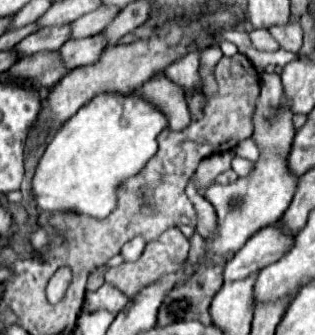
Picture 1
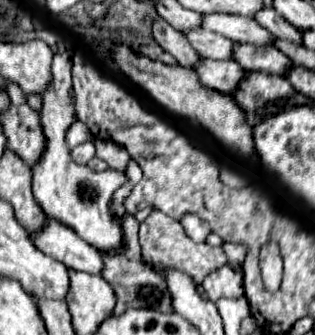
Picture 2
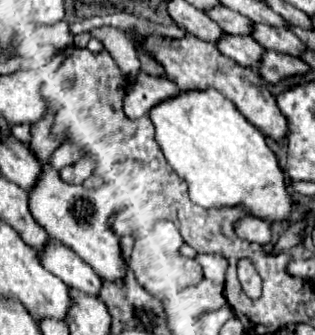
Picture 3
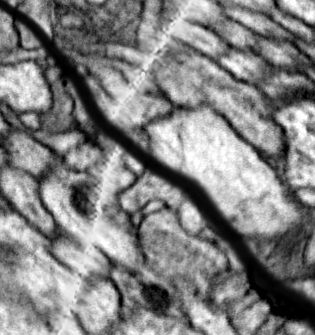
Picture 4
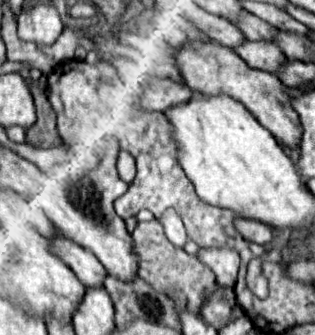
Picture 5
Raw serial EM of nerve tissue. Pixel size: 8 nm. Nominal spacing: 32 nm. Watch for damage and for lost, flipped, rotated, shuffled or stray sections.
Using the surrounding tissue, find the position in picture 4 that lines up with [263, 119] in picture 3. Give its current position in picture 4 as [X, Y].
[256, 134]

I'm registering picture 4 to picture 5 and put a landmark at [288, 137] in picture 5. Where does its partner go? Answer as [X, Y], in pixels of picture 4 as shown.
[273, 149]

